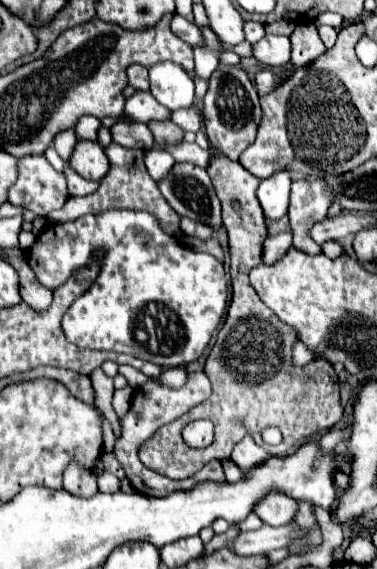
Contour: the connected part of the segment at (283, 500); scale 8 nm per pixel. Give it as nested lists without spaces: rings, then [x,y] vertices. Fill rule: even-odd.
[[[268,494],[254,512],[264,520],[268,526],[284,526],[294,522],[294,514],[298,512],[298,502],[284,494]]]

